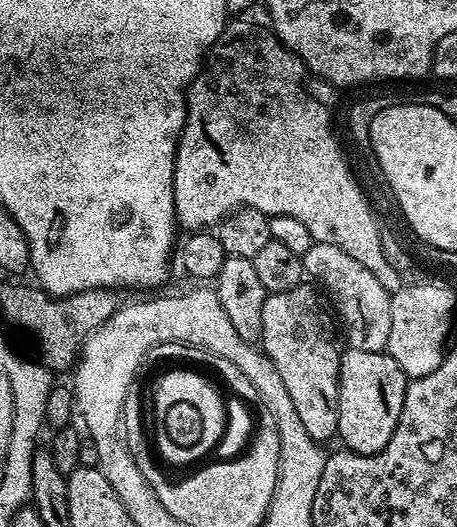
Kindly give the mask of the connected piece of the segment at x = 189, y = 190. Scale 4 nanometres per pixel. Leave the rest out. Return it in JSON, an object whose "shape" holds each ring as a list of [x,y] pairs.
{"shape":[[[232,20],[227,23],[224,27],[224,31],[218,36],[218,40],[212,45],[210,51],[211,57],[216,57],[216,59],[209,61],[207,65],[201,69],[200,73],[196,75],[195,80],[193,80],[192,85],[188,87],[186,91],[186,109],[184,111],[184,130],[180,133],[180,140],[176,143],[176,167],[174,168],[174,184],[176,187],[172,190],[172,195],[174,196],[174,204],[176,205],[176,220],[181,227],[185,226],[185,231],[188,232],[200,232],[205,228],[215,227],[217,224],[224,221],[225,218],[230,214],[235,214],[237,210],[242,210],[244,207],[249,206],[255,210],[261,210],[262,213],[266,215],[278,216],[294,216],[294,220],[299,220],[305,226],[306,232],[310,232],[313,242],[321,242],[322,244],[334,244],[334,248],[342,248],[342,252],[346,252],[346,256],[354,256],[354,260],[358,260],[358,264],[362,264],[368,269],[375,278],[378,280],[378,284],[382,284],[382,288],[386,288],[386,292],[390,295],[394,295],[400,291],[402,285],[402,274],[396,271],[390,266],[388,260],[386,260],[386,255],[383,251],[382,240],[379,239],[379,224],[377,215],[374,213],[373,203],[370,201],[368,203],[368,198],[366,195],[360,191],[360,186],[358,183],[352,179],[352,174],[348,171],[348,162],[344,159],[344,154],[340,151],[340,146],[336,143],[336,134],[332,131],[332,122],[328,119],[328,114],[330,114],[329,107],[318,104],[318,100],[314,100],[311,96],[308,95],[306,89],[306,67],[303,62],[301,62],[300,57],[293,52],[293,50],[288,50],[282,43],[280,39],[272,33],[271,29],[265,28],[264,30],[260,26],[255,26],[252,22],[244,22],[248,20]]]}

